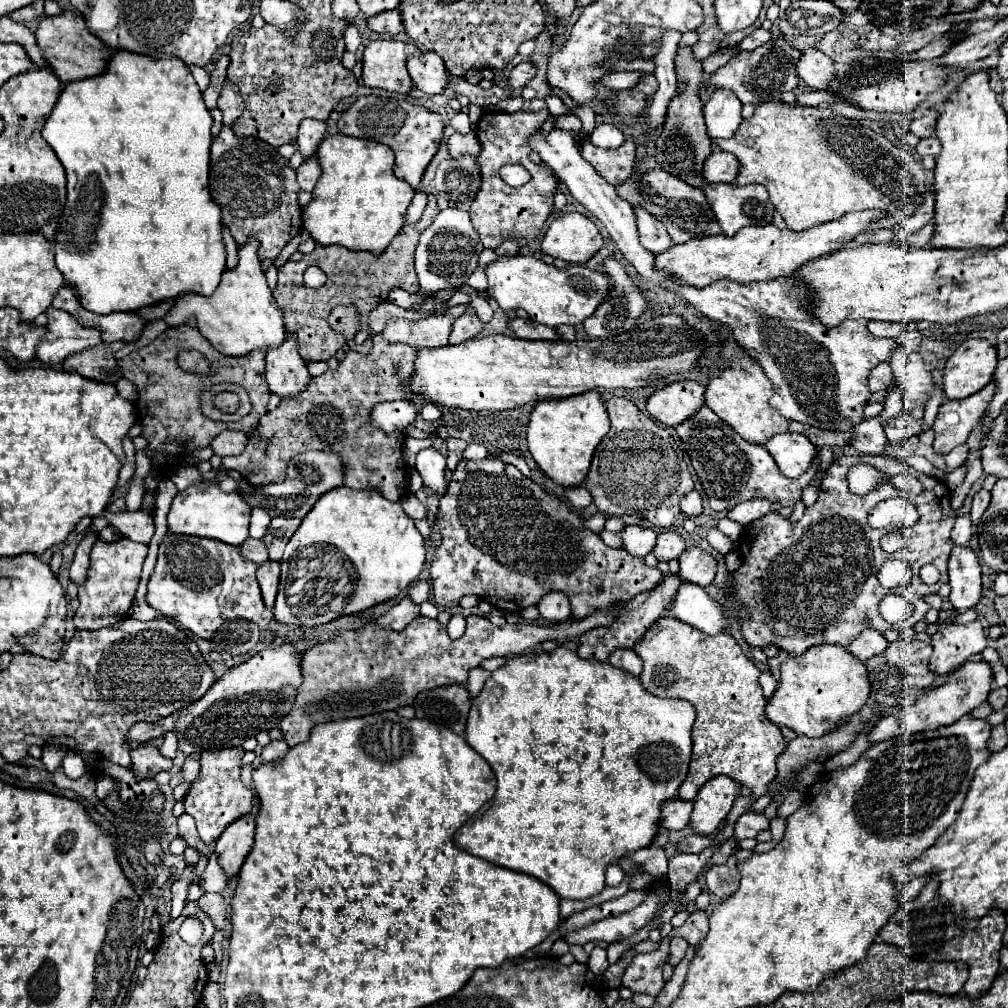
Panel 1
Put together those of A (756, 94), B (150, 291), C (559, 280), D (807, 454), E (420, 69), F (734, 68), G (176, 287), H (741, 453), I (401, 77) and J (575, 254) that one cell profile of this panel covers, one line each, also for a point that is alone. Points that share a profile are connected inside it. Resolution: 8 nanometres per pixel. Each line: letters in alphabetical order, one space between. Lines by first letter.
A F
B G
C
D
E
H
I
J

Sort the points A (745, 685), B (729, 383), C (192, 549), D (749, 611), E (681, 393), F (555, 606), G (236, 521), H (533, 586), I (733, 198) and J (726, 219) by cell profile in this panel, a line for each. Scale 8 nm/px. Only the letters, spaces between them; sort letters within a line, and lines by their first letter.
A
B
C
D
E
F
G
H
I J

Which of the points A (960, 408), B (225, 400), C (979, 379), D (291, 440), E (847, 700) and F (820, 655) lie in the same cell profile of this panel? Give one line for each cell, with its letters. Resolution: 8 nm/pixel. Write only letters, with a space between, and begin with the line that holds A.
A
B
C
D
E F

